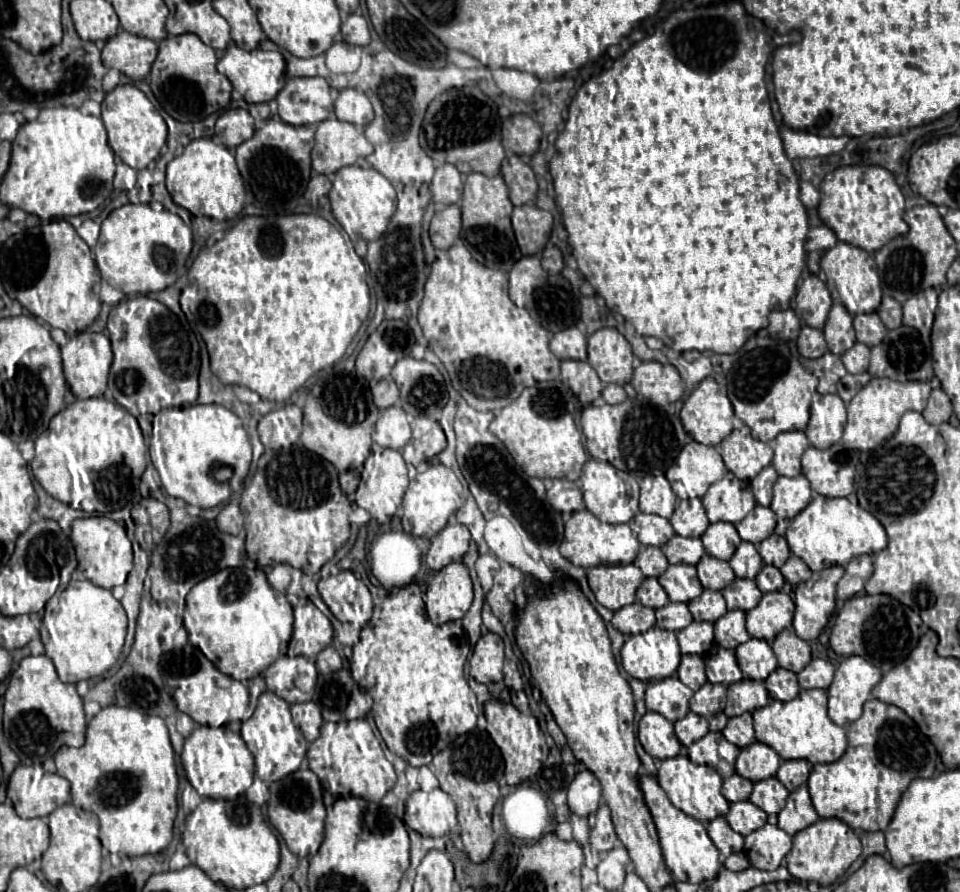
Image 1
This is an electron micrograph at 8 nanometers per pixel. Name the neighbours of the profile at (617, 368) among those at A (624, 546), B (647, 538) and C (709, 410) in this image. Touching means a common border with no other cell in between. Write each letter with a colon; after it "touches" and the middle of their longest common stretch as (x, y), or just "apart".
A: apart
B: apart
C: apart

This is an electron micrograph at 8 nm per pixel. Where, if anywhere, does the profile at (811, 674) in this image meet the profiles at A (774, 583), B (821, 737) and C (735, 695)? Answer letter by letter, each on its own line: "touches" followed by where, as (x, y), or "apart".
A: apart
B: touches (815, 688)
C: apart

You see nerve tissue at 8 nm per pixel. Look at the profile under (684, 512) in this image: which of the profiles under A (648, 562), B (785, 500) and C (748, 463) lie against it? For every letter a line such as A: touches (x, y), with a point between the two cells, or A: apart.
A: apart
B: apart
C: apart

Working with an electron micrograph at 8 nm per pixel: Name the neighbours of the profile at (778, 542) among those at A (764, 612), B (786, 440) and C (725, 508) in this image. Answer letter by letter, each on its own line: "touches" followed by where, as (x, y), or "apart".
A: apart
B: apart
C: apart

